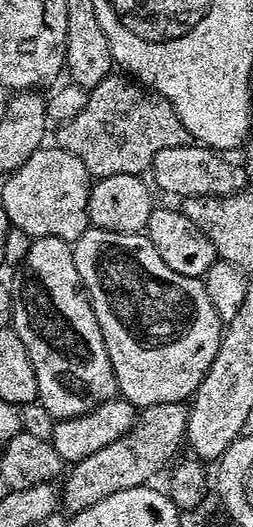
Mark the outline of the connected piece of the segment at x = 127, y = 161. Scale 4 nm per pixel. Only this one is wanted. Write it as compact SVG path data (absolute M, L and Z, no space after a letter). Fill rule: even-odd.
M116 72L109 74L106 80L102 80L102 84L92 89L88 94L88 103L81 112L67 122L59 123L57 130L60 131L56 134L55 145L70 152L70 156L78 156L78 160L86 164L88 173L96 180L123 174L143 175L151 167L154 156L162 152L162 148L178 148L190 142L188 129L182 124L178 112L174 112L163 96L137 84L131 77Z

